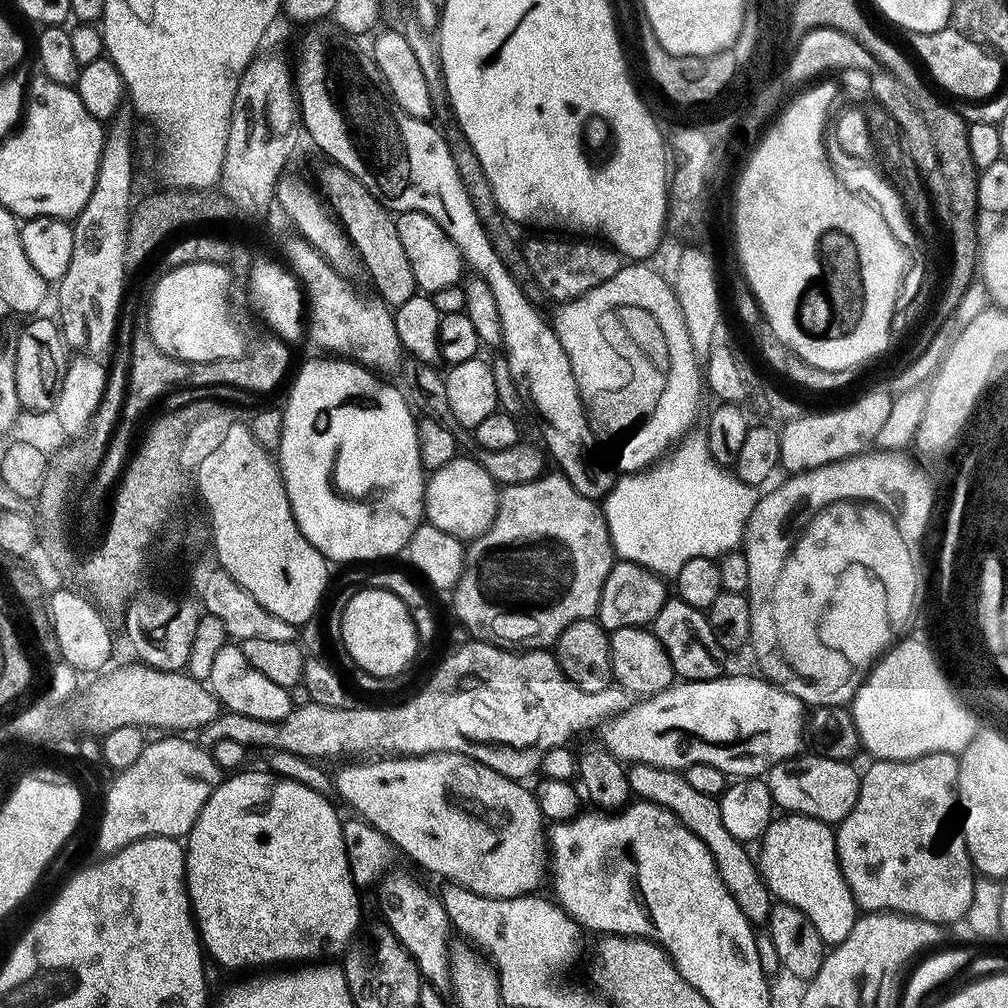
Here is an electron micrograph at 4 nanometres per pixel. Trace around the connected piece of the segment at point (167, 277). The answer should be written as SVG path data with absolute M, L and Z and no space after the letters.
M183 264L163 273L148 304L148 337L158 350L185 364L212 364L244 355L244 336L228 313L228 276L223 264Z

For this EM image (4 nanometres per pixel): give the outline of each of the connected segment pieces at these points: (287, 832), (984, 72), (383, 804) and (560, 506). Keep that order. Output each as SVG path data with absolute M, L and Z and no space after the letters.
M240 770L229 775L217 785L210 794L209 800L202 806L197 820L186 837L184 875L188 881L188 899L192 901L192 914L196 917L196 927L205 953L211 959L213 956L224 968L252 968L248 970L264 970L269 966L288 966L293 962L316 962L321 958L336 958L332 957L336 955L339 957L353 943L361 927L361 893L352 882L350 862L346 858L346 842L342 842L342 816L336 813L335 806L331 804L333 801L320 793L311 783L299 784L286 776L275 775L268 770L244 771Z
M936 26L930 32L911 33L910 40L913 50L916 51L915 59L922 68L924 63L923 71L927 79L931 83L933 80L941 88L941 93L949 92L960 100L984 100L987 96L994 95L1004 80L1005 61L984 45L970 42L970 38L966 38L966 34L962 34L956 28Z
M431 752L425 756L398 756L391 758L368 758L365 764L348 764L340 768L334 775L334 792L341 796L359 819L365 820L368 824L374 825L380 833L386 837L393 849L405 852L416 864L421 864L428 872L437 872L445 876L445 881L462 886L479 896L486 898L518 898L537 891L540 883L545 883L546 873L550 868L550 849L546 835L546 821L542 810L536 801L535 791L531 787L523 788L525 785L518 780L511 780L508 776L498 774L498 770L490 770L482 762L470 758L461 752Z
M545 474L539 476L534 482L522 482L521 484L506 484L499 489L496 501L496 513L494 522L483 534L467 545L464 553L464 569L458 578L456 587L451 593L452 608L456 616L469 628L473 637L485 642L503 642L508 646L523 646L528 650L544 650L555 645L556 640L575 620L591 620L599 610L599 598L602 597L602 588L606 583L607 575L614 563L612 551L612 539L608 533L608 523L604 517L603 507L597 501L586 498L574 490L574 486L566 477L559 474Z

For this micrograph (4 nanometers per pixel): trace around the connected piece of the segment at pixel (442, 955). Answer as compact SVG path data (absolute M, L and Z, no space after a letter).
M389 871L379 881L380 904L384 907L383 923L391 924L396 940L406 946L412 955L412 963L418 966L421 977L438 990L449 987L449 949L448 932L450 925L444 909L443 899L436 896L424 884L419 884L408 872Z

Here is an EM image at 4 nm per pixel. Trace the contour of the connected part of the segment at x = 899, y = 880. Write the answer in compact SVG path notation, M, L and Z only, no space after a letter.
M935 752L934 754L926 754L925 756L919 756L913 760L878 760L873 759L872 765L868 769L863 769L860 777L860 793L858 794L858 802L854 802L854 810L850 810L850 814L846 814L846 818L840 821L838 827L835 829L836 833L836 853L838 854L838 862L840 863L840 869L842 874L846 878L846 882L850 886L852 896L856 899L857 909L861 913L865 912L899 912L902 916L913 916L914 918L922 918L926 922L934 922L941 926L949 926L955 920L958 922L963 921L967 914L967 910L970 908L971 895L974 894L974 869L972 867L972 859L968 857L968 847L964 841L964 833L958 827L958 789L956 783L958 782L958 774L960 773L960 762L959 759L951 752Z

